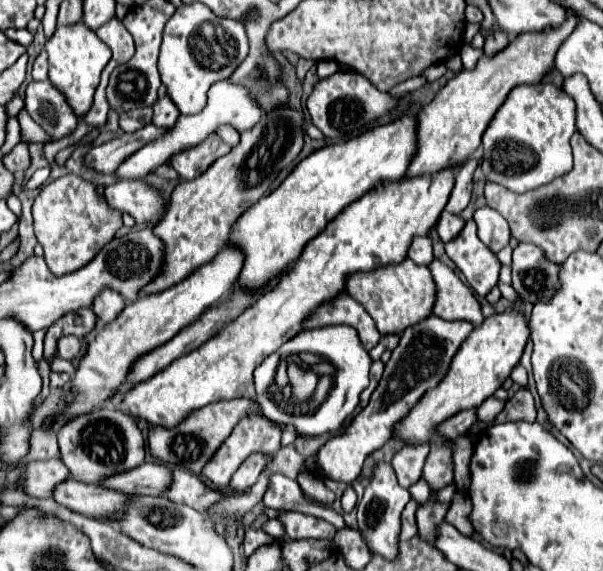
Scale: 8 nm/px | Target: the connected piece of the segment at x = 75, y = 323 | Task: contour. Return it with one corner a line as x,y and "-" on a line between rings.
80,308
80,312
66,312
64,316
60,316
60,320
56,320
56,324
52,324
46,330
44,336
44,356
48,358
50,354
56,352
56,340
64,334
74,334
74,336
86,336
88,332
92,332
96,324
96,316
90,308

